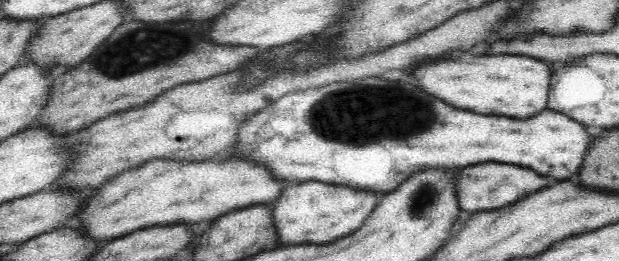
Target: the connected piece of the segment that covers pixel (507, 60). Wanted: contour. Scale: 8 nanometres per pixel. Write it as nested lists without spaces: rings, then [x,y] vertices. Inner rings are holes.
[[[465,51],[457,63],[451,59],[425,63],[415,69],[415,77],[423,89],[441,97],[453,107],[469,109],[481,115],[505,115],[529,119],[547,109],[553,70],[547,62],[525,55],[481,55],[473,57]]]

